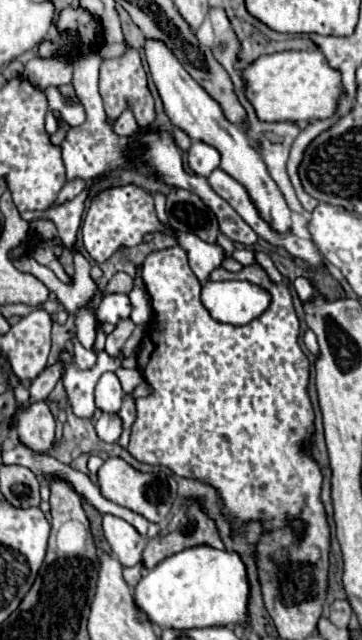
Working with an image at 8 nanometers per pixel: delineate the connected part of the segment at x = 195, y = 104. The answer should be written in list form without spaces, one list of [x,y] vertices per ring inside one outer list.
[[[147,39],[145,57],[149,63],[153,83],[161,95],[165,115],[171,119],[171,123],[175,127],[183,129],[191,137],[191,141],[203,141],[203,143],[215,147],[221,155],[219,167],[247,189],[259,215],[271,225],[271,229],[277,233],[289,233],[291,225],[293,225],[289,205],[287,205],[283,193],[279,191],[277,183],[273,183],[261,153],[255,149],[255,145],[245,135],[245,131],[239,129],[237,125],[229,123],[229,119],[225,119],[219,103],[181,67],[177,57],[169,51],[169,47],[165,47],[165,43],[161,43],[159,39]]]

